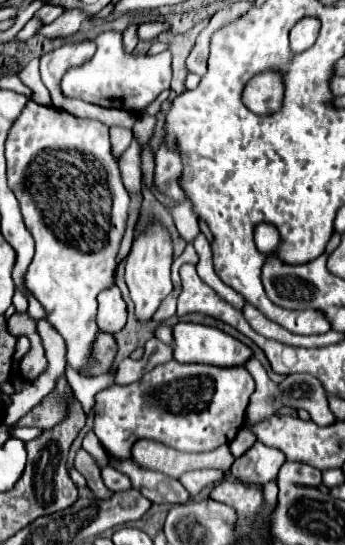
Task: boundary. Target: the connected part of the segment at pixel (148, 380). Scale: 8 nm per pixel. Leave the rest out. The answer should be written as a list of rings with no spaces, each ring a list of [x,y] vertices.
[[[170,361],[170,363],[166,363],[166,365],[158,365],[156,369],[152,369],[150,373],[146,373],[146,375],[144,375],[140,381],[136,381],[136,383],[130,383],[130,385],[112,385],[112,387],[108,387],[108,389],[98,391],[98,393],[96,393],[96,413],[94,413],[94,433],[96,433],[96,437],[100,439],[100,443],[102,443],[102,447],[106,449],[106,453],[108,453],[110,457],[118,459],[118,461],[132,457],[130,449],[132,449],[132,445],[134,445],[136,439],[152,439],[152,441],[158,441],[158,443],[162,443],[162,445],[166,445],[166,447],[172,447],[172,449],[176,449],[176,451],[186,451],[186,453],[212,451],[212,449],[216,449],[218,445],[230,443],[230,441],[236,437],[238,429],[240,429],[242,423],[244,423],[244,411],[246,411],[246,405],[248,405],[248,399],[250,399],[252,391],[254,391],[254,379],[252,379],[252,375],[250,375],[244,367],[182,365],[182,363],[178,363],[178,361]]]

